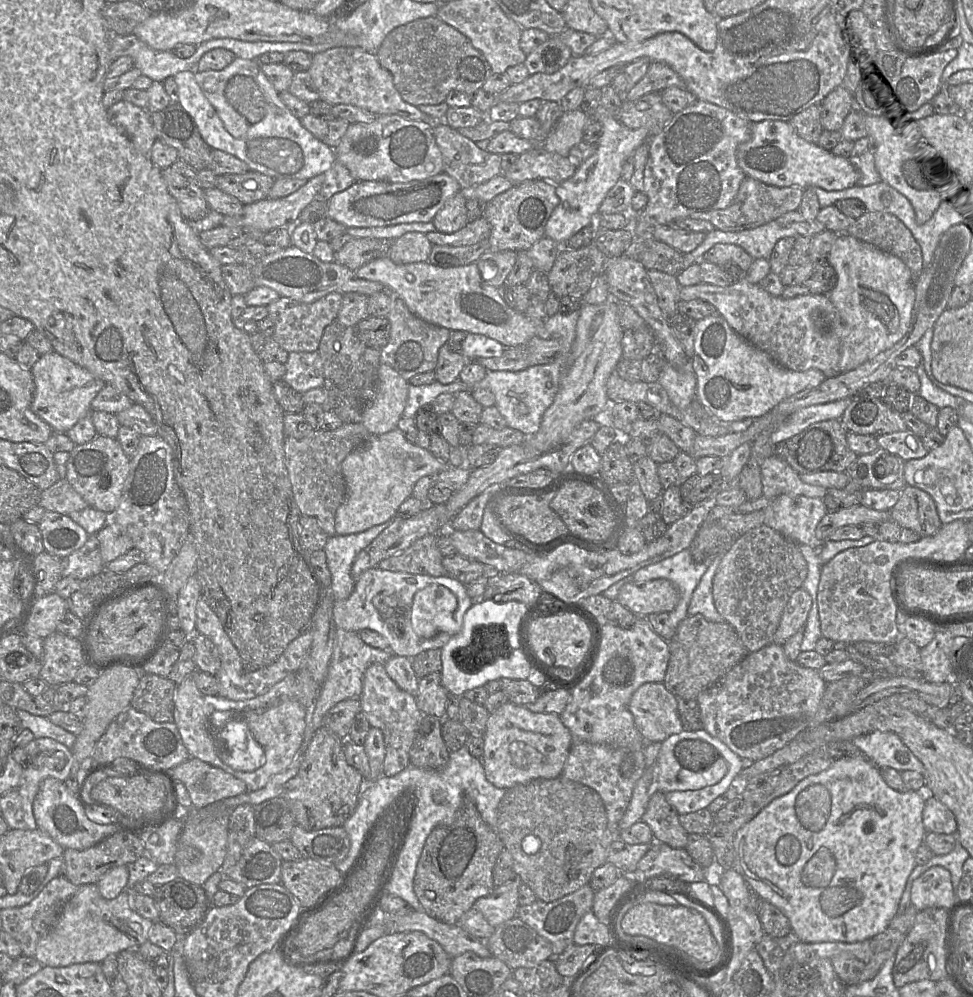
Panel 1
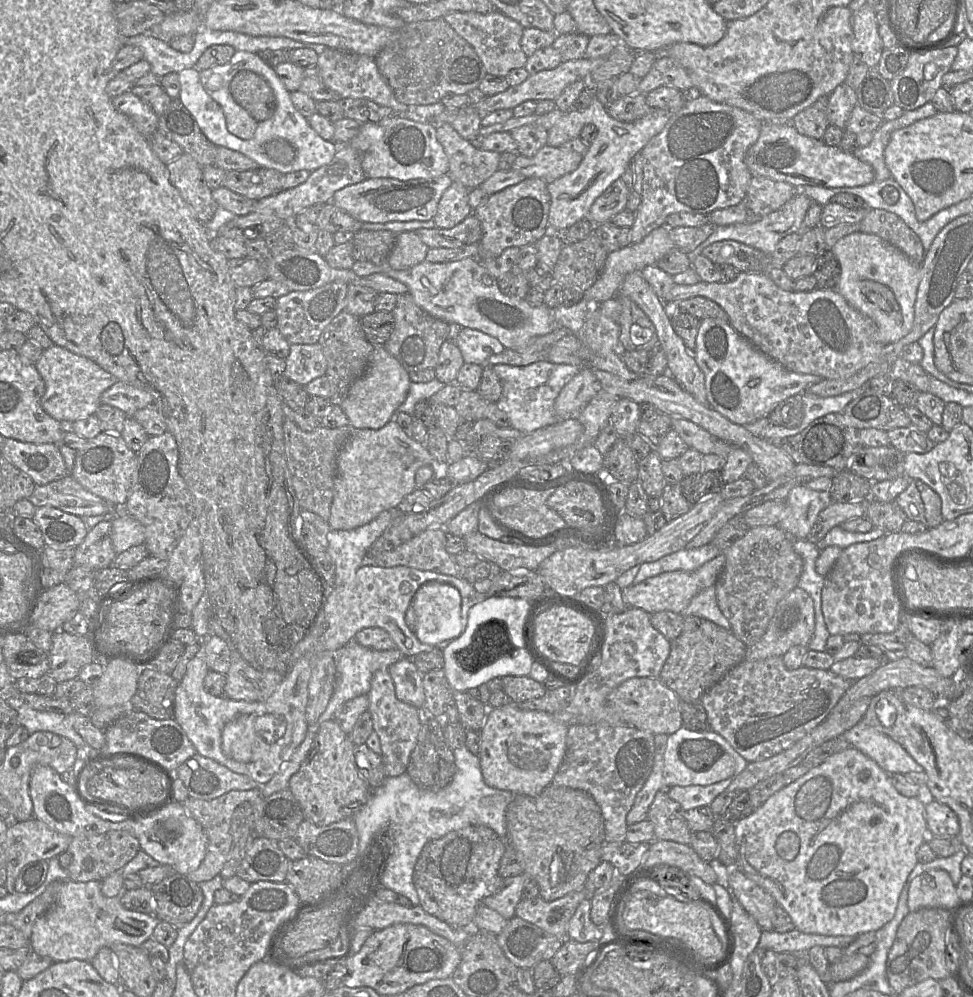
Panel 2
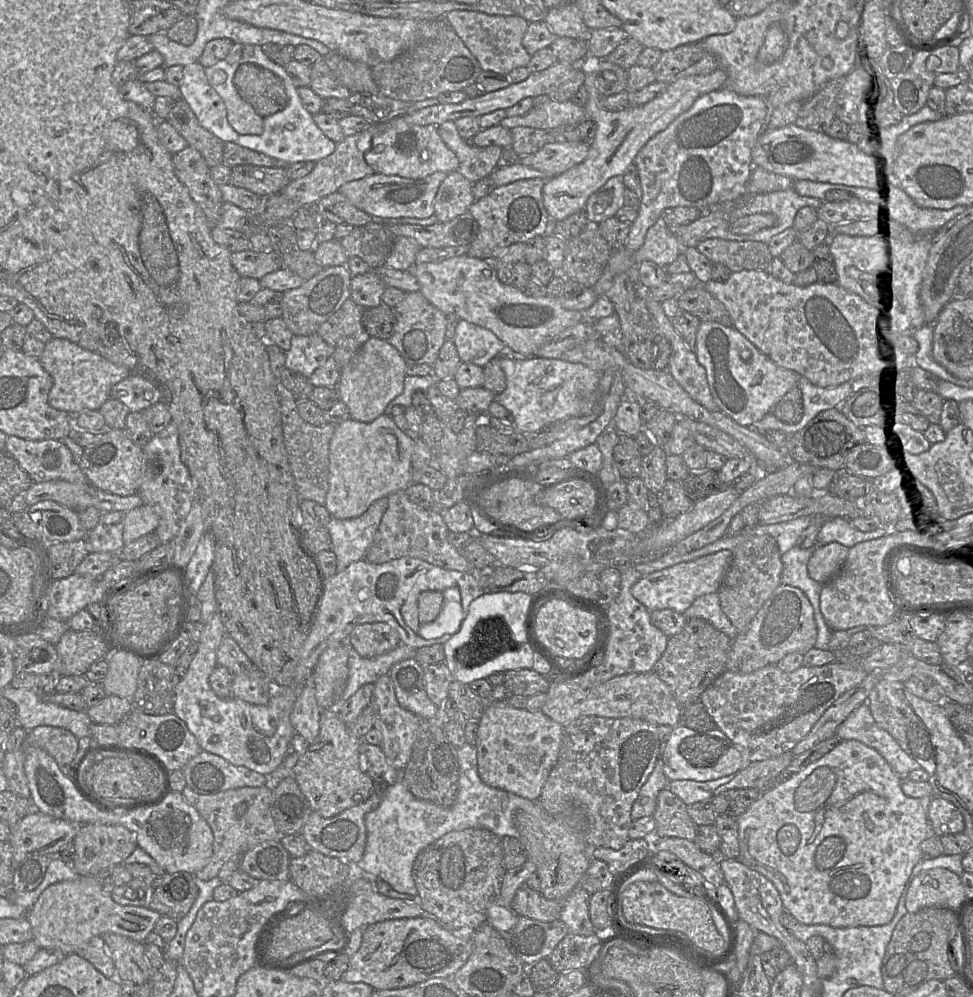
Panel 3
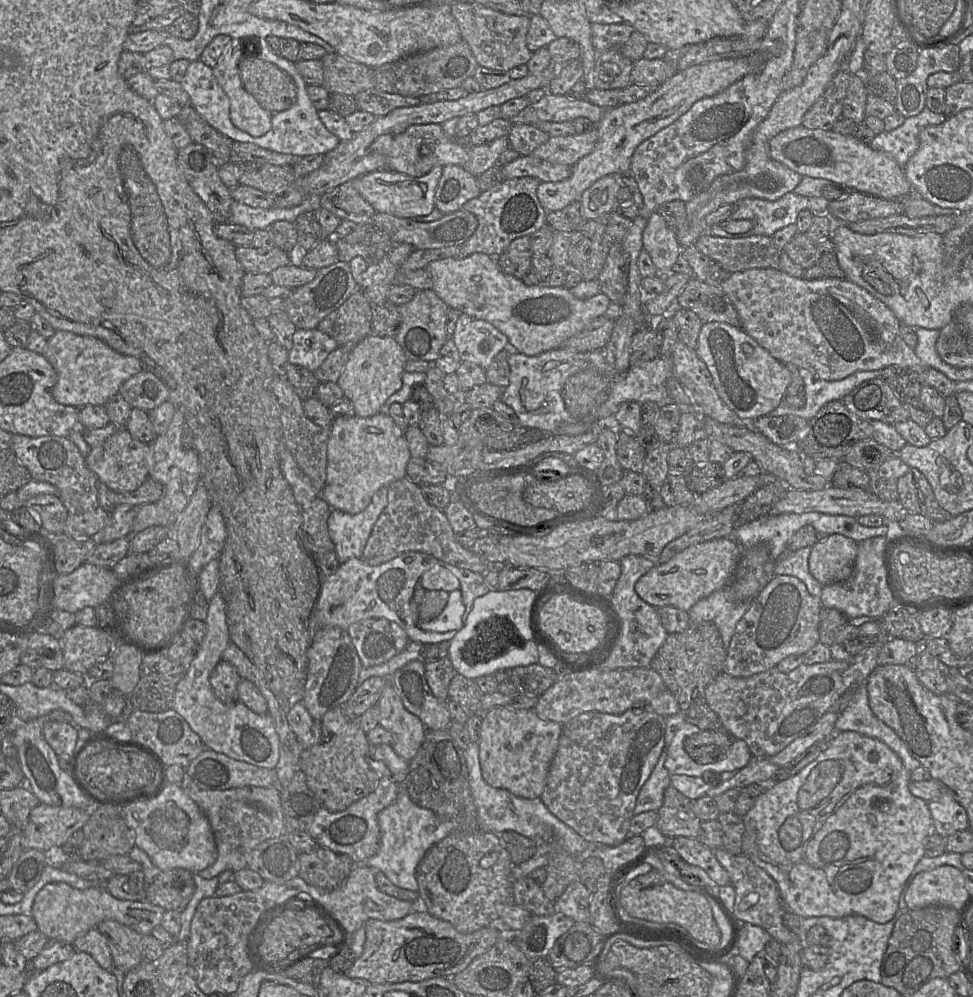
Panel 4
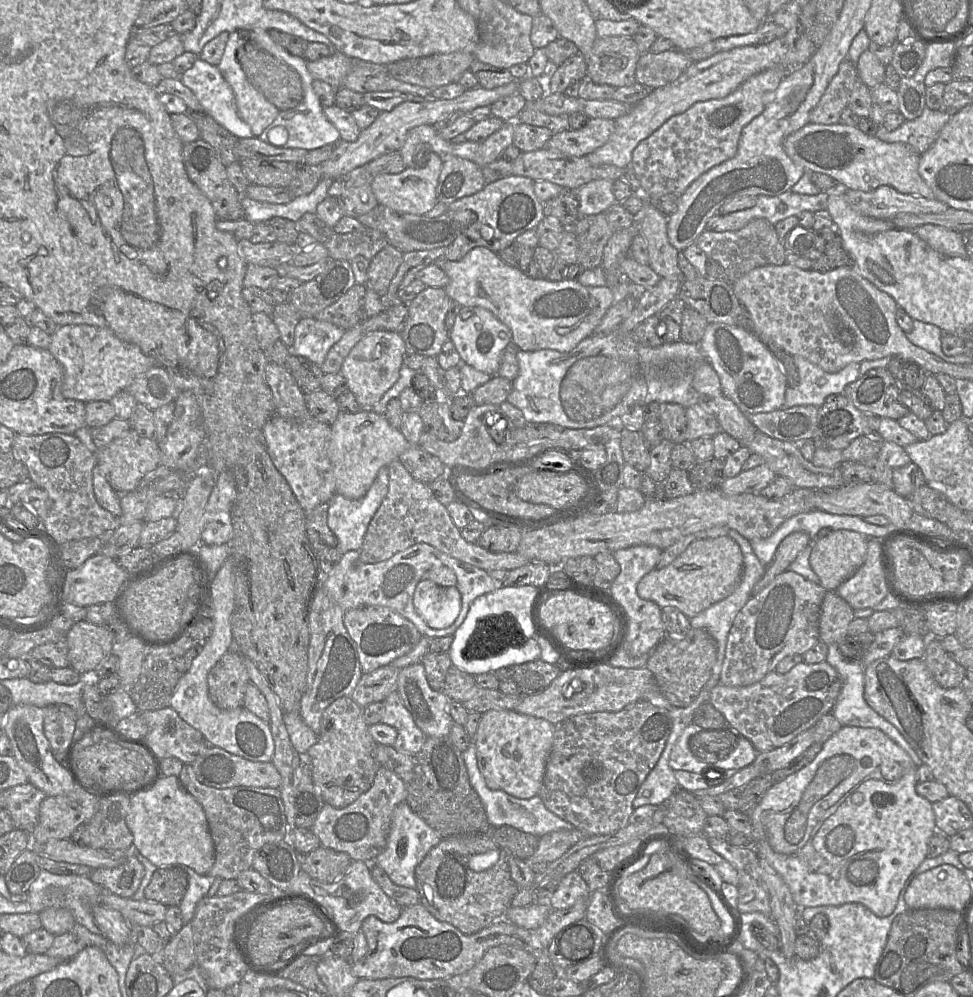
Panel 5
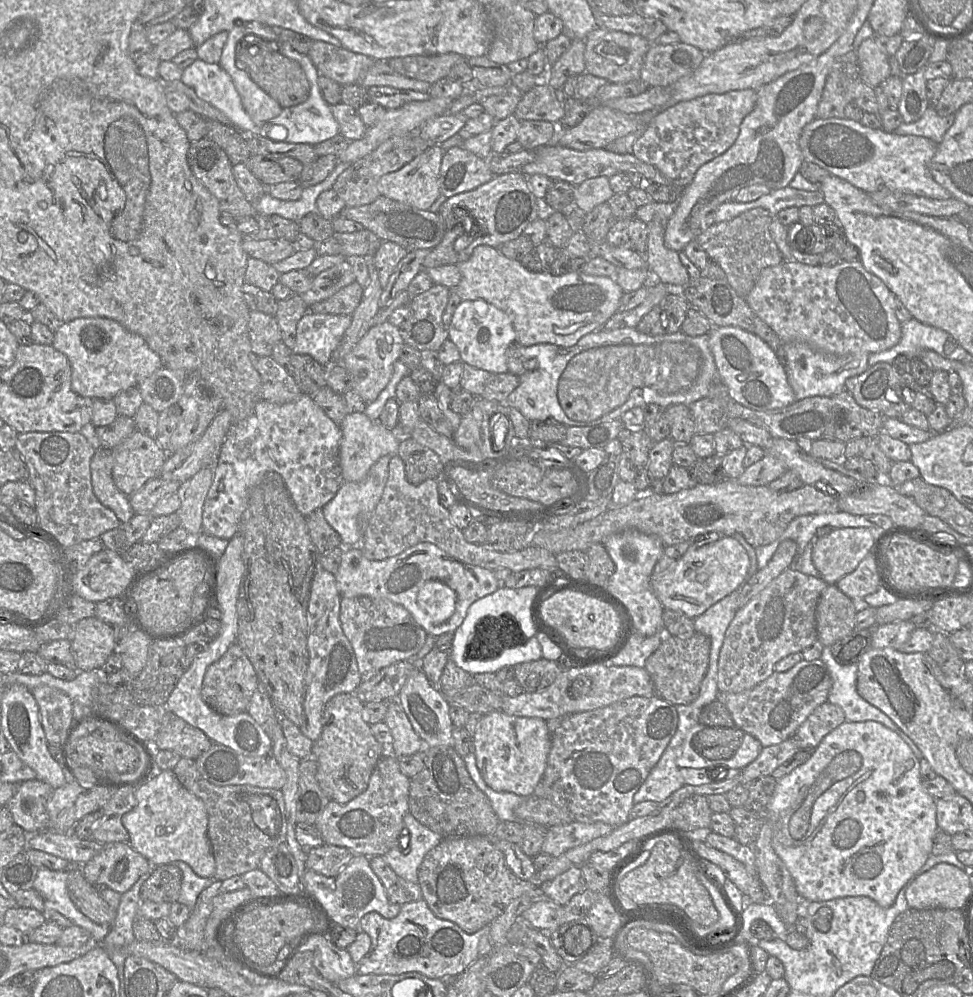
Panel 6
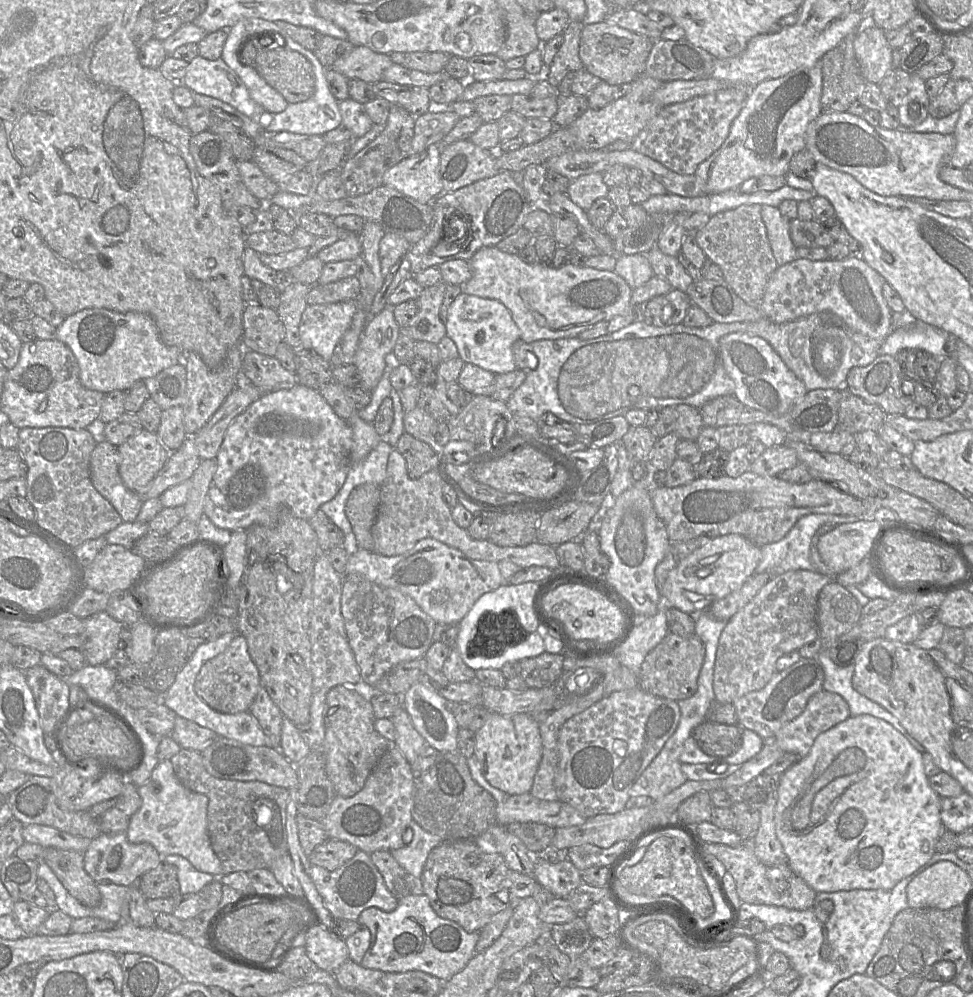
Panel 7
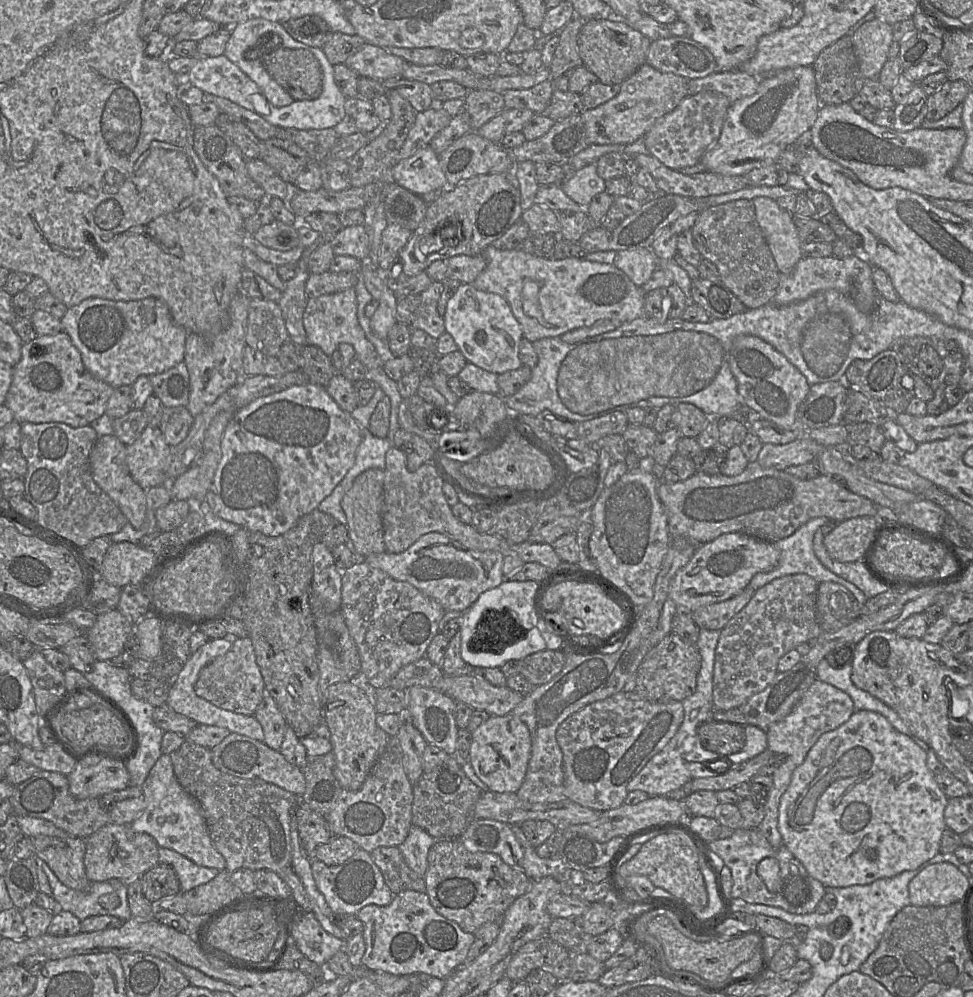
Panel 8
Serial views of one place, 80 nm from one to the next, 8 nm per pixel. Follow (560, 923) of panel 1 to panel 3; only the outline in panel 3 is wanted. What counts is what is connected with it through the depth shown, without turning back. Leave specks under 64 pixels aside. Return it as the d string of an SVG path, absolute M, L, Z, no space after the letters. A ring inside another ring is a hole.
M521 886L515 893L510 908L518 915L551 922L560 918L563 900L548 900L539 891Z

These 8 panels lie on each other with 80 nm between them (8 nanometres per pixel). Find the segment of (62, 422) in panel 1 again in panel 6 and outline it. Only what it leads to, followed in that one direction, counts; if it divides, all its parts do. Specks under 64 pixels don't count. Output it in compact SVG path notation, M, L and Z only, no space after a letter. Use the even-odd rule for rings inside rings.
M103 317L77 318L64 322L54 333L53 347L63 353L71 365L71 389L76 394L92 399L113 399L117 394L135 387L163 363L146 341L139 335L125 329L118 322Z

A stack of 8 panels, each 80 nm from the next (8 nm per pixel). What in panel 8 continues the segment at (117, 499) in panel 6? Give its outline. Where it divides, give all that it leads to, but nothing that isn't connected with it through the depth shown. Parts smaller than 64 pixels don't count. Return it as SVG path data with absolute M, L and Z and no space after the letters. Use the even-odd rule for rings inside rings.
M113 434L99 437L90 453L90 471L95 483L114 501L128 522L136 529L141 528L147 514L146 490L131 477L126 463L126 445Z

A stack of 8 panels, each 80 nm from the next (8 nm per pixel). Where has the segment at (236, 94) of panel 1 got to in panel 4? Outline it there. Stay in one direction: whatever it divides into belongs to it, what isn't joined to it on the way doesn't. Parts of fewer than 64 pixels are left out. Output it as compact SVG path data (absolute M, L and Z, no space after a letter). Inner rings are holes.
M244 53L238 69L244 89L271 114L287 110L295 104L295 82L274 63Z

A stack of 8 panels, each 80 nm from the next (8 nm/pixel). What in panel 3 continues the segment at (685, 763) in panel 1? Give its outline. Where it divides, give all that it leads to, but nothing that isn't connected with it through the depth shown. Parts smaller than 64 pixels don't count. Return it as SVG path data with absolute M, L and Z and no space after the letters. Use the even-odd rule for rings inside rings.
M708 735L689 736L679 745L680 754L697 767L715 766L724 755L730 755L732 770L741 770L746 766L741 752L736 747L718 737Z

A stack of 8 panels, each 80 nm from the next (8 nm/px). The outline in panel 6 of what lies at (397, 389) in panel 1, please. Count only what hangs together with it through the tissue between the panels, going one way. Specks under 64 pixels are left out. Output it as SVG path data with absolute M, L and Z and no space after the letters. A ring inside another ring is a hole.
M389 321L371 326L355 347L342 359L342 365L348 370L352 379L352 390L355 390L367 403L376 400L380 392L389 383L394 363L399 360L404 340L398 327Z

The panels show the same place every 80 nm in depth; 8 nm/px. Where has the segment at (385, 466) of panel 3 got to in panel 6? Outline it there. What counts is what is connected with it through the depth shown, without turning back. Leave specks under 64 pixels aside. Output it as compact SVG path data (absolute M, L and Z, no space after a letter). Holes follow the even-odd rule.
M364 412L348 413L339 424L342 437L340 441L340 466L344 482L361 482L370 468L383 456L397 454L400 434L371 420Z

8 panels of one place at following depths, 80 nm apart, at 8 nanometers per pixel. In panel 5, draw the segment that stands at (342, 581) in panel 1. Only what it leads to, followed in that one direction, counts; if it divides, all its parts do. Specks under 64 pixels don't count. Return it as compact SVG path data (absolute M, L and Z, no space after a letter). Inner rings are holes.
M382 467L364 497L352 500L335 493L329 501L327 524L336 536L336 547L342 554L361 549L369 523L388 492L388 478L388 467Z

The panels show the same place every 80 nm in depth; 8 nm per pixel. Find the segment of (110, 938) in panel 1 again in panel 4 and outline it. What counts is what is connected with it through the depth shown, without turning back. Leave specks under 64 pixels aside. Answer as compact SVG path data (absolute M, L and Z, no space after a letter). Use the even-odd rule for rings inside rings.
M49 883L36 895L32 907L32 917L35 920L38 931L49 940L57 940L67 944L74 941L94 929L105 920L114 920L140 935L150 934L152 929L161 924L165 910L149 903L148 901L119 900L113 897L107 890L92 886L85 890L73 888L67 883Z

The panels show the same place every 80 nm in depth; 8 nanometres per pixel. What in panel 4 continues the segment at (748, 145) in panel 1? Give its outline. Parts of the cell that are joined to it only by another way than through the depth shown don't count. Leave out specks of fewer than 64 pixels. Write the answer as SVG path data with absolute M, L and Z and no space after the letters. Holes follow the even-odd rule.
M802 125L787 129L769 142L771 157L802 176L827 179L850 189L883 199L902 199L912 194L903 167L886 152L874 150L851 135Z

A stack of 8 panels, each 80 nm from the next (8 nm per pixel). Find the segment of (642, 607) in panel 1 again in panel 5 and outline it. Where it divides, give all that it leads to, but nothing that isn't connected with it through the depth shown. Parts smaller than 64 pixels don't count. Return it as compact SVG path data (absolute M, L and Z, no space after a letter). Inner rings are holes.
M729 535L692 542L674 561L662 569L654 568L637 585L640 598L656 603L660 608L676 607L689 619L730 595L739 584L744 568L740 546Z

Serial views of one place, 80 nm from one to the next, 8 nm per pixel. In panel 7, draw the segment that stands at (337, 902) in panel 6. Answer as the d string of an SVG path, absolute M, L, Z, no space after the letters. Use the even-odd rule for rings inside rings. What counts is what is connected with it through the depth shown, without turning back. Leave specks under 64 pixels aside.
M358 850L351 860L334 871L311 865L310 877L322 897L324 906L335 920L358 921L360 914L365 909L374 907L384 912L392 912L398 905L399 900L387 889L370 854L361 850Z

